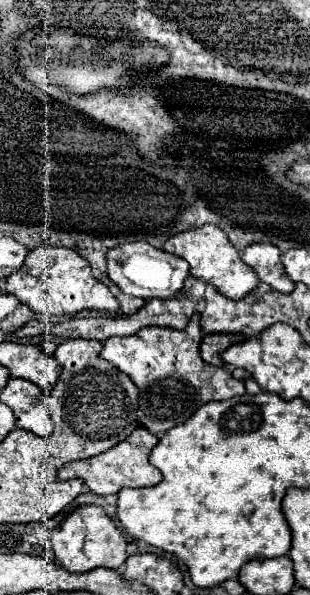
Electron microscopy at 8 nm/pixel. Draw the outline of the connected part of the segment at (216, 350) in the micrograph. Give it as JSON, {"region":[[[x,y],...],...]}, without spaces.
{"region":[[[205,334],[201,340],[201,358],[211,366],[223,366],[221,354],[241,340],[245,340],[241,334]]]}

